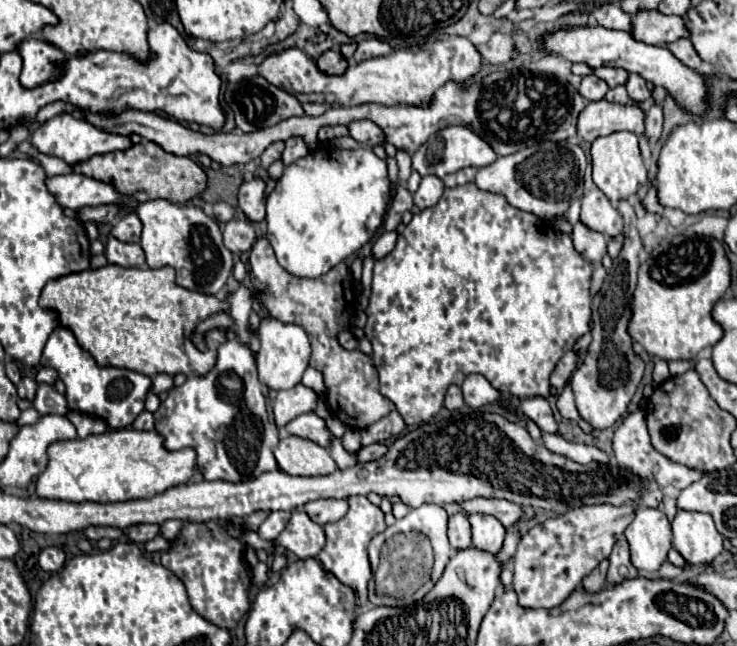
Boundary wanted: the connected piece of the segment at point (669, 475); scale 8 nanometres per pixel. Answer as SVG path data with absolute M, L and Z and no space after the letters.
M641 409L633 411L629 417L625 417L621 421L621 425L617 427L615 431L615 437L613 437L613 451L615 451L615 457L617 457L617 463L621 469L627 469L635 475L639 475L641 479L649 481L649 483L657 483L661 487L675 487L675 489L685 489L689 487L693 481L699 481L699 477L703 477L701 471L695 471L695 469L687 469L685 465L681 463L673 463L671 459L663 457L661 453L657 453L649 441L649 433L647 433L647 423L645 423L645 413Z

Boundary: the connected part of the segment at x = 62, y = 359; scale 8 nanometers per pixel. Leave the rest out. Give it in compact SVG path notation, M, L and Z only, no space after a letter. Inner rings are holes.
M57 327L43 349L43 367L53 367L59 379L65 383L65 397L71 411L81 411L87 415L101 417L113 429L129 427L135 417L145 409L145 397L151 389L151 379L143 373L119 367L101 367L91 353L79 347L75 335L67 327Z

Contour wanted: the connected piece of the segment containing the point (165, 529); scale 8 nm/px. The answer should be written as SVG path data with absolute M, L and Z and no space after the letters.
M173 519L173 521L165 521L163 525L161 525L161 535L165 537L165 539L177 539L177 535L181 533L181 527L185 525L185 521L179 521L179 519Z

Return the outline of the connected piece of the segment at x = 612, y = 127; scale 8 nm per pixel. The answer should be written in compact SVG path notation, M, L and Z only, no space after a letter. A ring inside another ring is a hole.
M601 99L587 103L577 119L577 137L593 143L597 137L611 135L613 131L633 131L643 133L645 113L637 105L611 105Z

